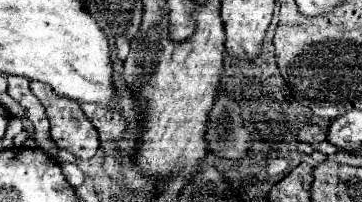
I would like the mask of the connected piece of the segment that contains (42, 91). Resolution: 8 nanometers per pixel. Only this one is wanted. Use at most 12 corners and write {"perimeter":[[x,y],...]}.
{"perimeter":[[31,92],[47,112],[55,144],[79,160],[93,158],[99,138],[75,100]]}

